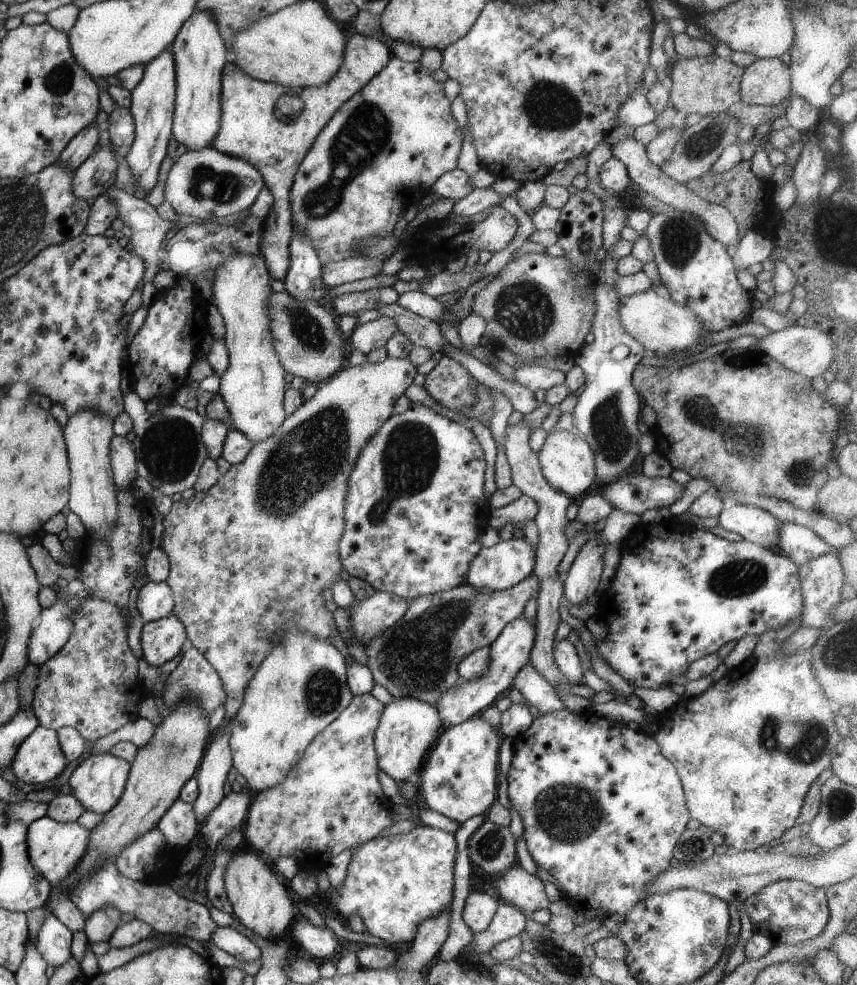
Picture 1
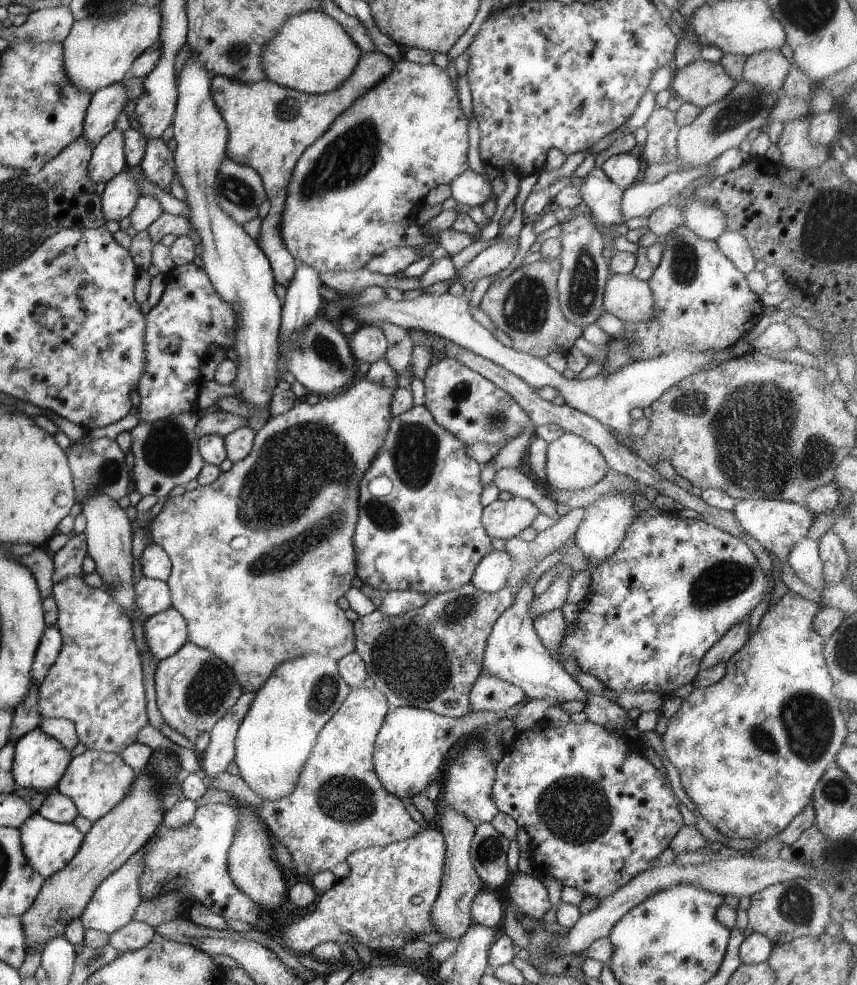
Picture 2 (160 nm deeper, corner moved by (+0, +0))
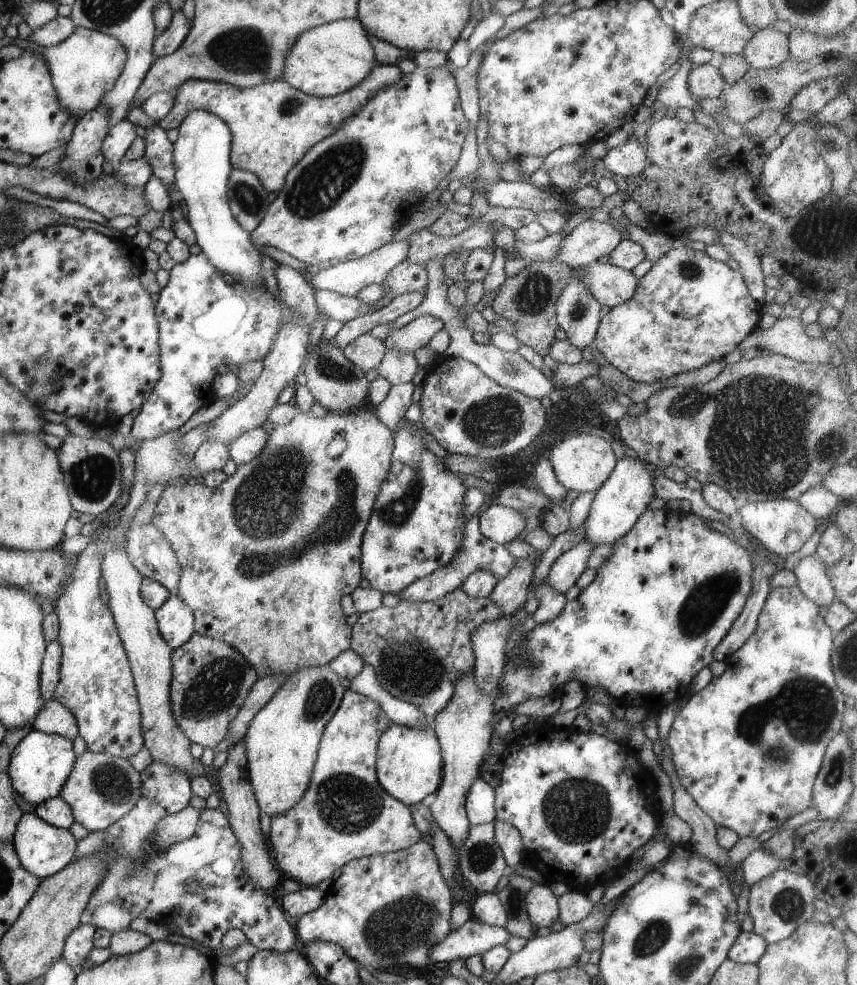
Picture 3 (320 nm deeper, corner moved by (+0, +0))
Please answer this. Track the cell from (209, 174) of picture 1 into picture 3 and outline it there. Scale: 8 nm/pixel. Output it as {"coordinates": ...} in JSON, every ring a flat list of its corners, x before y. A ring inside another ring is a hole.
{"coordinates":[[231,169,226,190,228,205,244,231,250,233,263,218,268,207,267,194,255,173]]}

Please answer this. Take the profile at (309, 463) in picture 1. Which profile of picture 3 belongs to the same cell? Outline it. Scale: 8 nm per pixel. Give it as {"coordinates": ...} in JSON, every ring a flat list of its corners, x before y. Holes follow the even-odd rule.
{"coordinates":[[367,404,363,408,349,410,349,411,327,411,323,418,315,417,310,412,296,413,291,417,291,420,285,424,273,424,273,430,268,433,263,448,246,463,236,465,235,471,230,476,226,476,223,482,220,482,216,487,208,487,203,484,196,483,193,486,187,485,167,485,163,489,161,498,158,498,150,523,164,536,164,539,169,543,171,550,175,553,177,562,180,566,180,577,176,586,175,594,192,610,194,616,193,630,195,633,223,641,227,643,232,649,235,649,251,666,252,670,256,672,258,678,266,677,274,674,295,673,307,667,319,667,327,664,332,658,335,658,340,652,350,648,350,632,351,627,345,623,345,617,341,611,341,596,350,594,350,592,358,587,360,575,360,544,362,543,363,531,365,530,367,521,369,520,371,509,376,499,377,493,380,489,380,484,386,478,388,468,390,467,390,456,392,448,394,447,394,436,391,431,375,416,374,408]]}

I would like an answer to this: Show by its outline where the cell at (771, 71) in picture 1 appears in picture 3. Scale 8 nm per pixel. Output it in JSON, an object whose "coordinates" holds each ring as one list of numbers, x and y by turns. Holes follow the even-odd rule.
{"coordinates":[[771,25,763,27,742,48,741,55,751,69,770,69,788,58,788,36]]}

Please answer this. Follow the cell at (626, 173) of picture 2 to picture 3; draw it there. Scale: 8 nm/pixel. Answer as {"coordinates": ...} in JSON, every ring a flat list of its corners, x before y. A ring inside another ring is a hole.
{"coordinates":[[629,138,610,148,601,160,609,172,621,178,639,174,647,165,645,147]]}

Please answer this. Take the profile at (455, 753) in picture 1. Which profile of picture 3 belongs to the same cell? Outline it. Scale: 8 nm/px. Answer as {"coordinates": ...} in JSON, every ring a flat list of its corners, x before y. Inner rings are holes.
{"coordinates":[[479,776,474,778,464,800,464,809,470,825,495,821,494,790]]}

